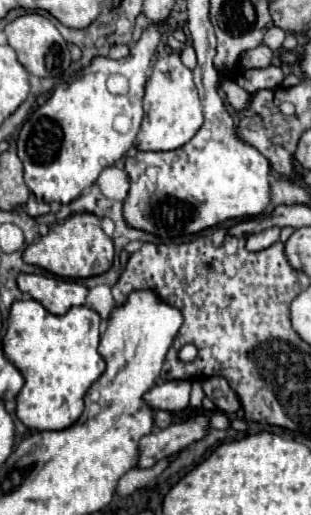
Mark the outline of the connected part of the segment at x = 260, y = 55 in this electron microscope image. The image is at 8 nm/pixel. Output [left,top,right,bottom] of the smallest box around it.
[239,44,273,68]

